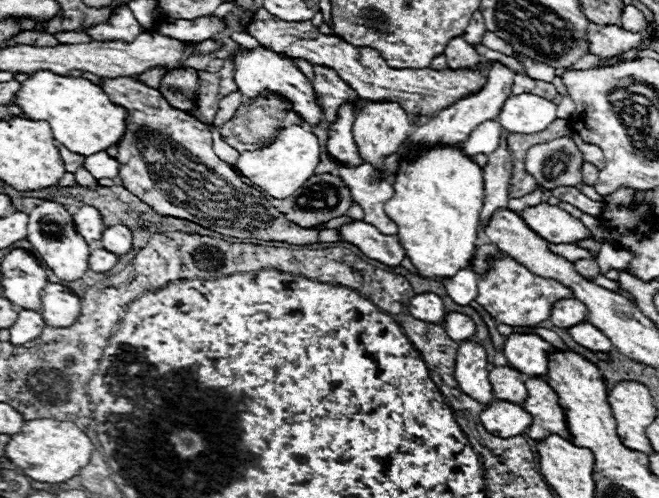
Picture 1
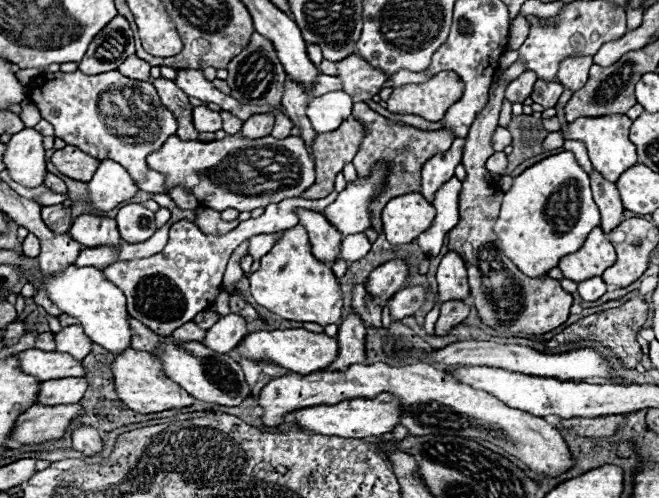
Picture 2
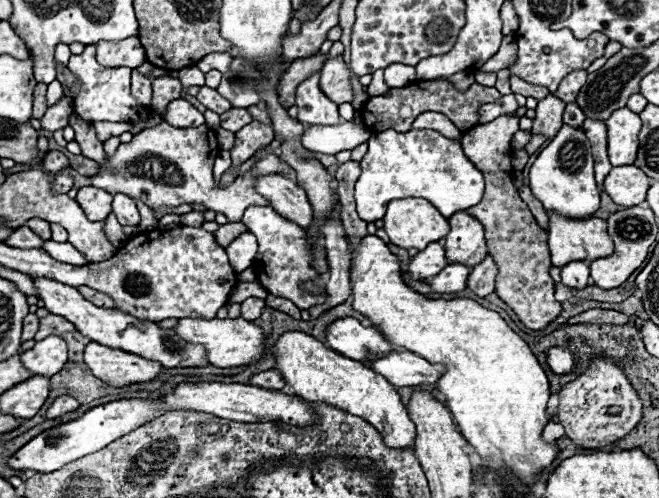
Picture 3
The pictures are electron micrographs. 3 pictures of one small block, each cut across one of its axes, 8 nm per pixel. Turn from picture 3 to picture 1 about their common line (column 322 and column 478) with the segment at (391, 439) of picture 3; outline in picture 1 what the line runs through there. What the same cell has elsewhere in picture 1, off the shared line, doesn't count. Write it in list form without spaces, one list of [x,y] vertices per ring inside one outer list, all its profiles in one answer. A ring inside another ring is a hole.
[[[462,342],[456,352],[456,366],[454,366],[454,378],[458,386],[472,398],[476,398],[482,406],[488,406],[488,402],[494,400],[492,386],[488,380],[488,358],[486,350],[476,342]]]

